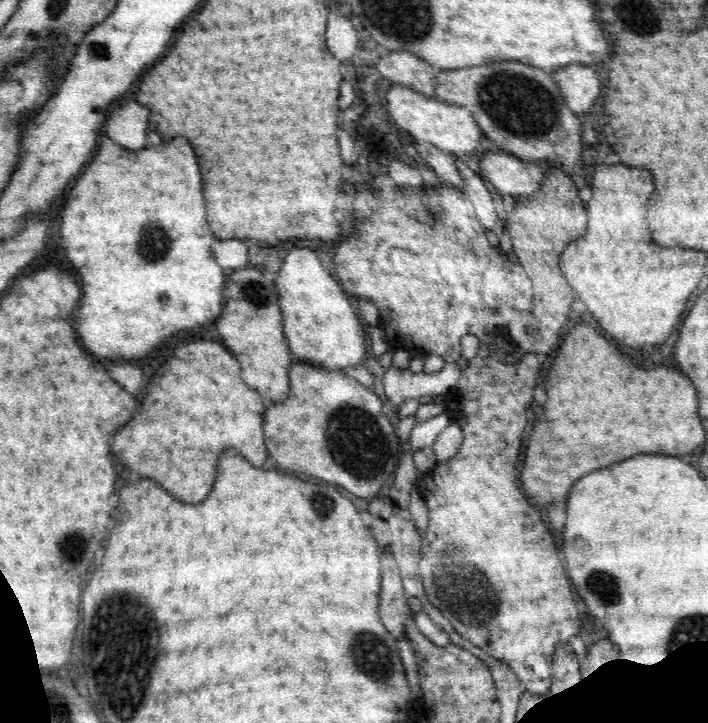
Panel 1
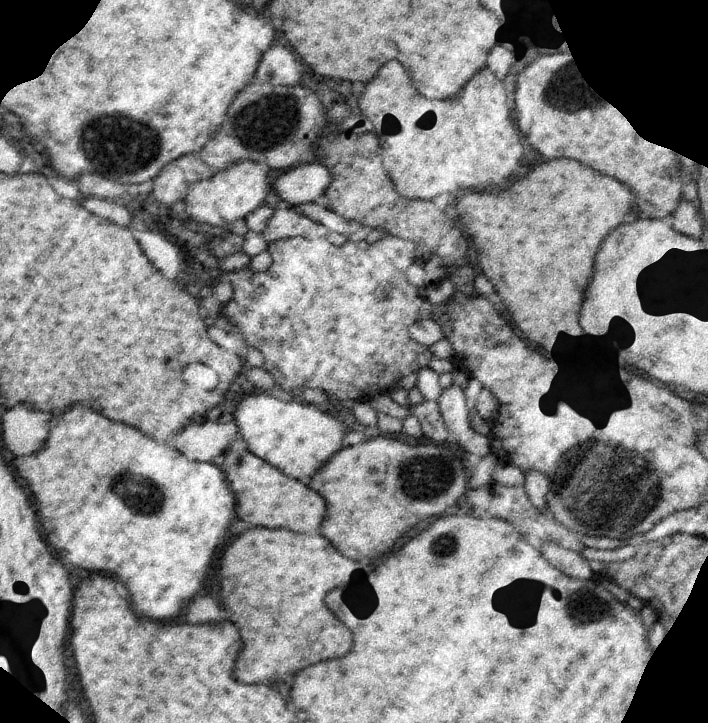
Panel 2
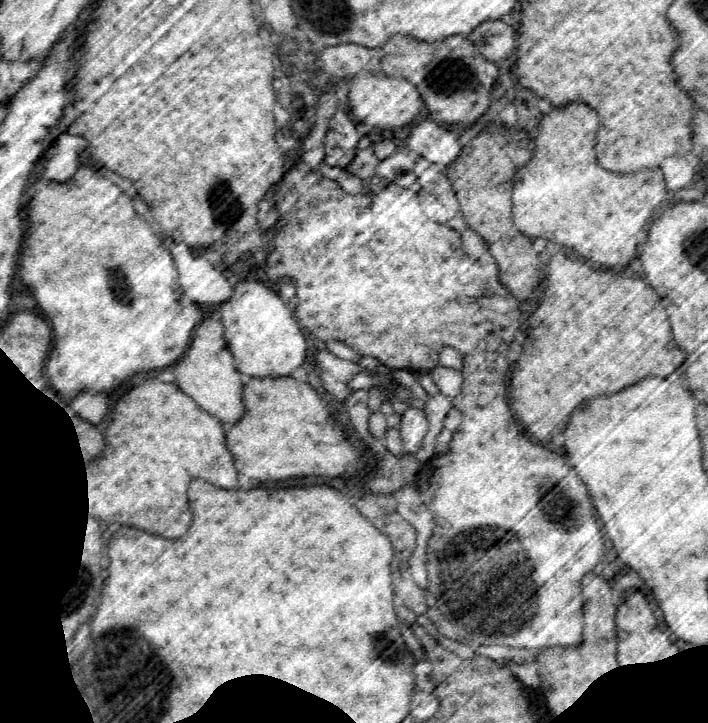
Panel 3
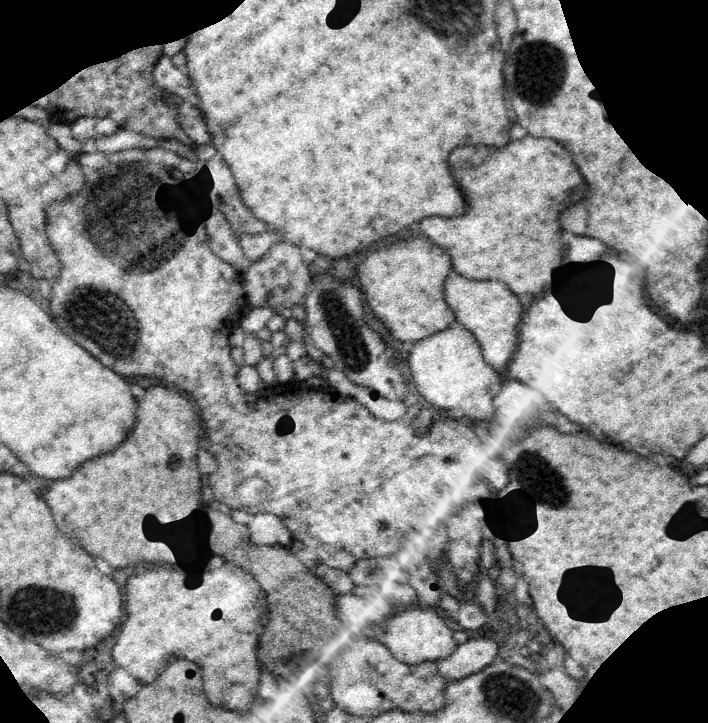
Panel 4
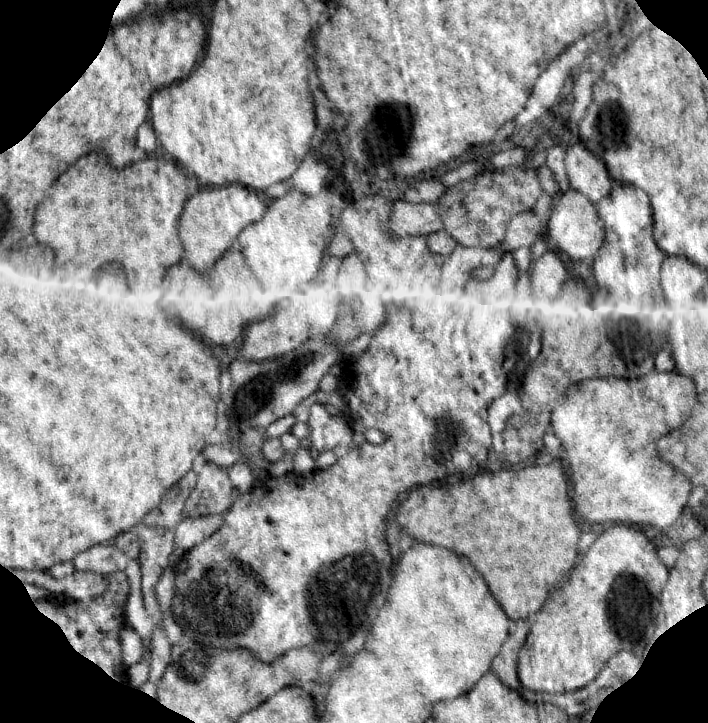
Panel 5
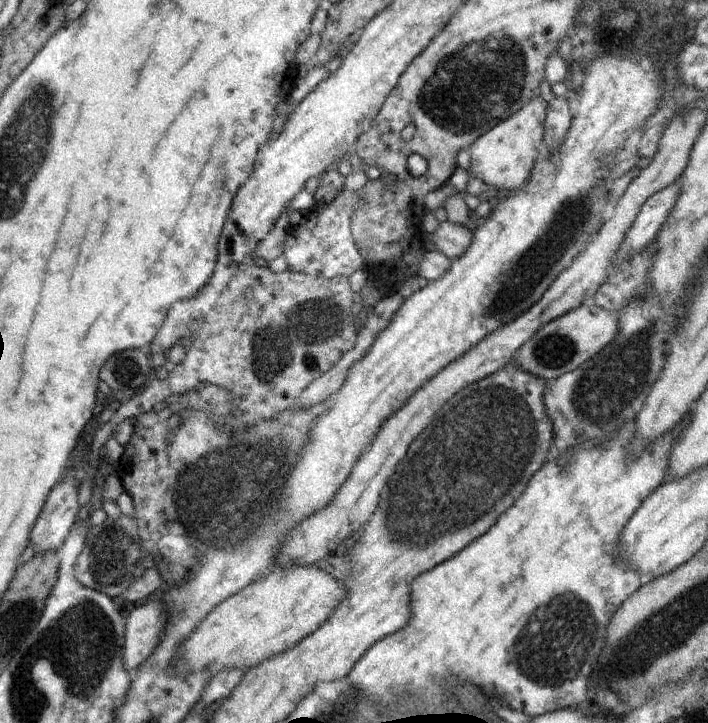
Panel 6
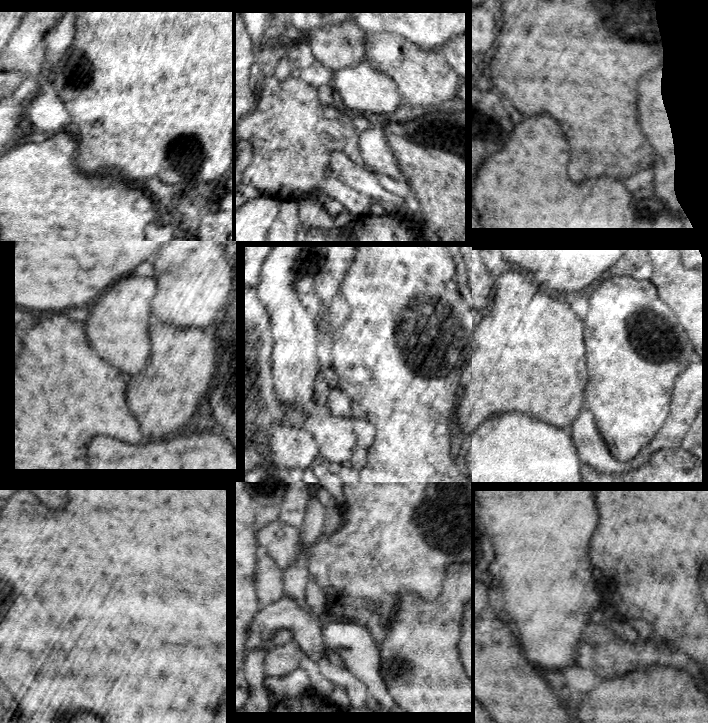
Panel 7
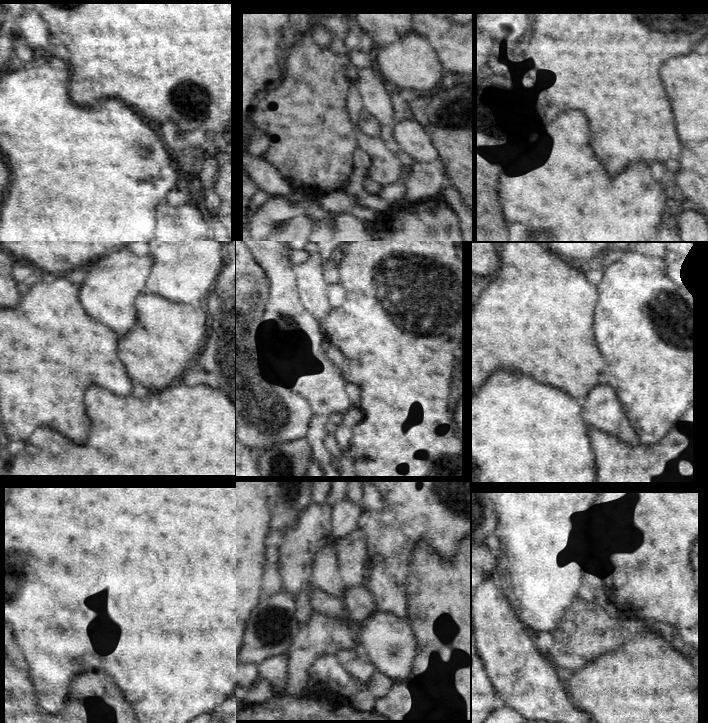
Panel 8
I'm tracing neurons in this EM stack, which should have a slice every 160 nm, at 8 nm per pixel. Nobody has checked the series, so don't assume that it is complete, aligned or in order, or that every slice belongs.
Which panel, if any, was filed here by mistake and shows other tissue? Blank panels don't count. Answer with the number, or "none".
6

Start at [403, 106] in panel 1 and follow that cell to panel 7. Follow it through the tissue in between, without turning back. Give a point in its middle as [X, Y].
[364, 91]

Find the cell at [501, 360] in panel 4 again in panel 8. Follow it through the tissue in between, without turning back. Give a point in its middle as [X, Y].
[113, 284]

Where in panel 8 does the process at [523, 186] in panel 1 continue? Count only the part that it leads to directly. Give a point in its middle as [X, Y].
[411, 136]

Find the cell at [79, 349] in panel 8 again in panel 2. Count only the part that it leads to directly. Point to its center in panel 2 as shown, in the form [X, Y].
[275, 582]

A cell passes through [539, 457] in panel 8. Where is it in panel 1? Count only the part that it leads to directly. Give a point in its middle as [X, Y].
[645, 551]

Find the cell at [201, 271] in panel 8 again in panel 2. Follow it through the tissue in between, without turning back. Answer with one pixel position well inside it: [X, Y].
[298, 439]

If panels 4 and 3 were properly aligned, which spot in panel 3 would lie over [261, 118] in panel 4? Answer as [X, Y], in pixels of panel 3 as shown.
[337, 629]

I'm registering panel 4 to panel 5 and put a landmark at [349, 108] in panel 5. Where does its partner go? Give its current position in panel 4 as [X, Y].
[587, 467]

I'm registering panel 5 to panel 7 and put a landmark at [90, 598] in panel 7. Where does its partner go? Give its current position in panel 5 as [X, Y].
[39, 380]

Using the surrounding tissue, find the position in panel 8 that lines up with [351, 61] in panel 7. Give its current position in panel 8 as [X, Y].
[395, 53]

